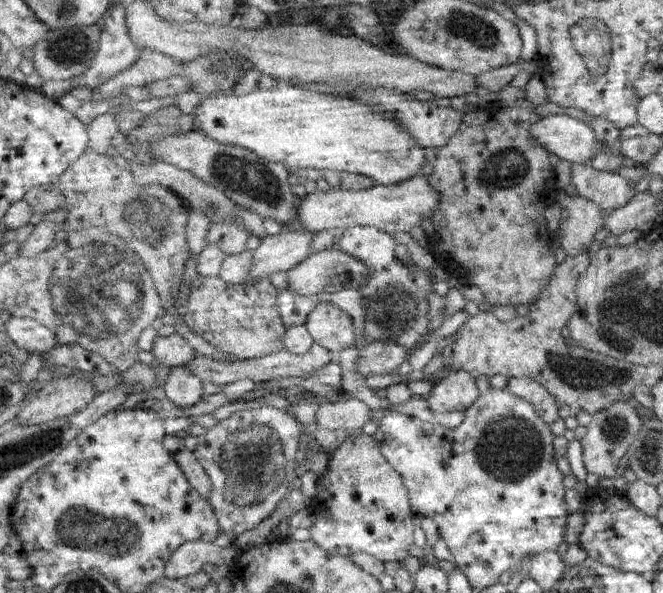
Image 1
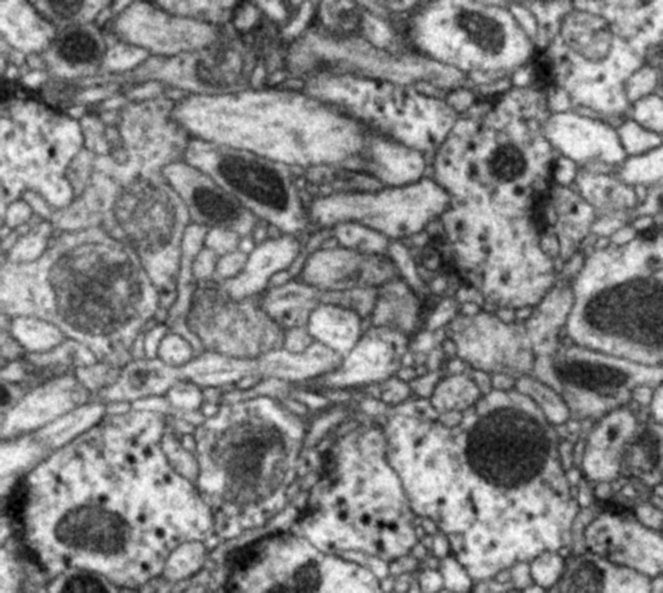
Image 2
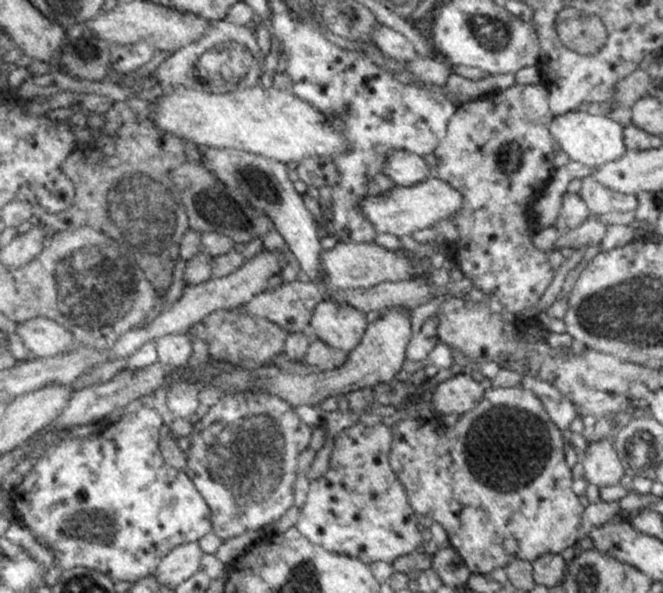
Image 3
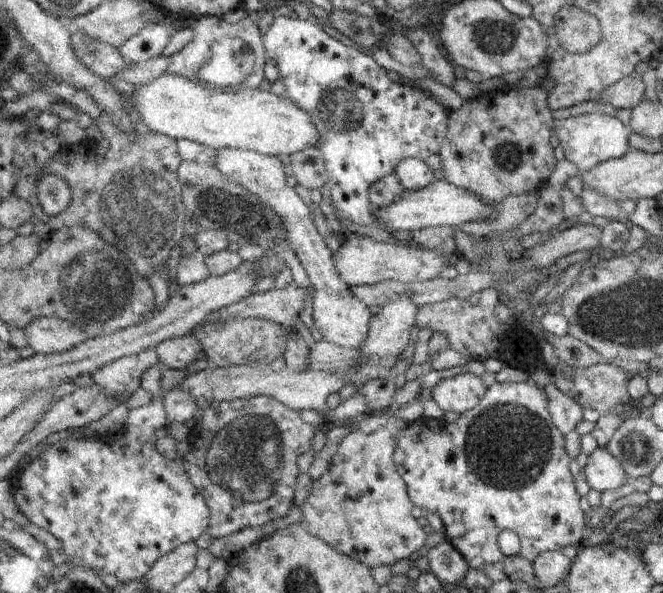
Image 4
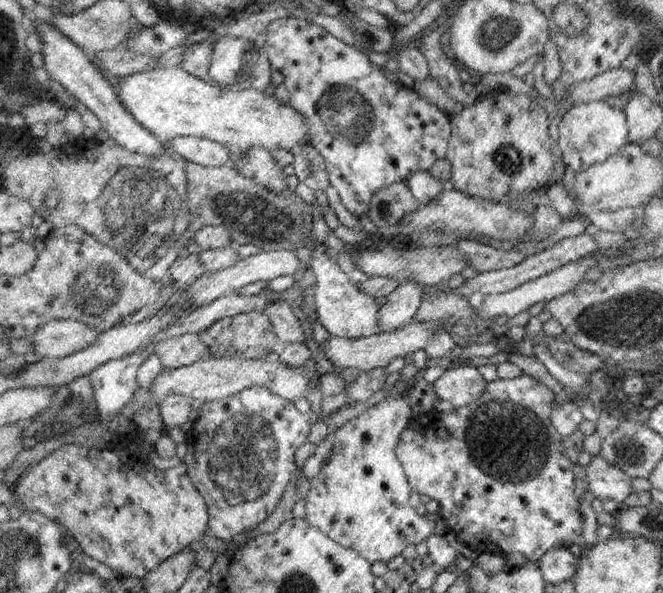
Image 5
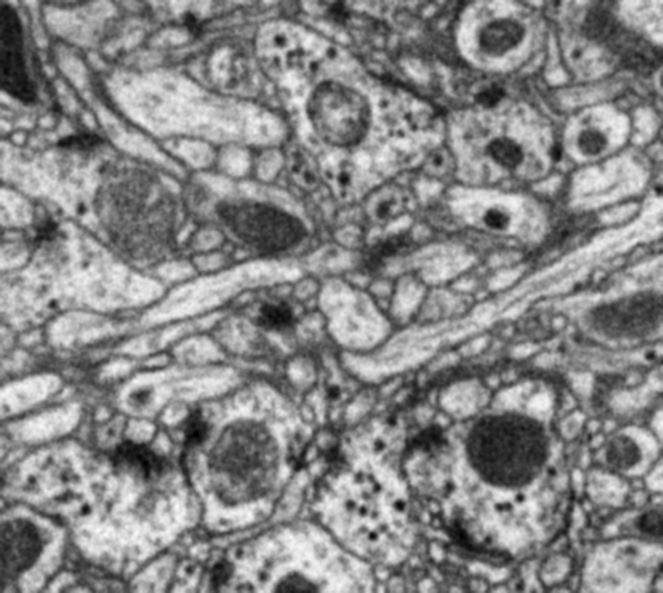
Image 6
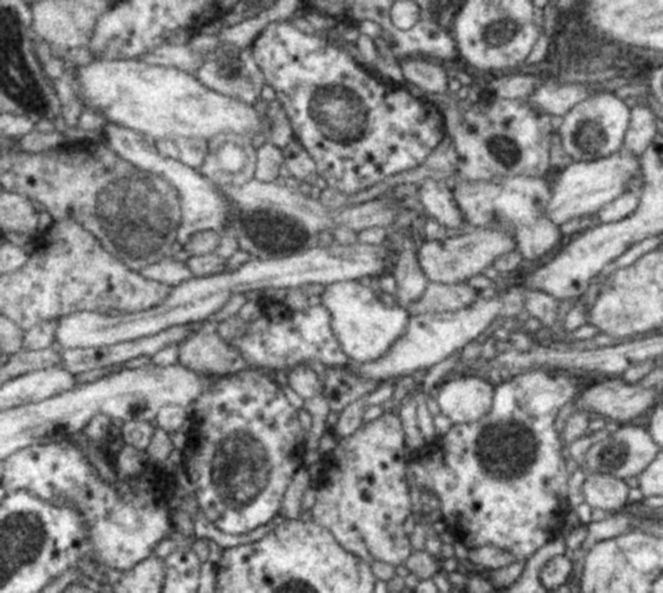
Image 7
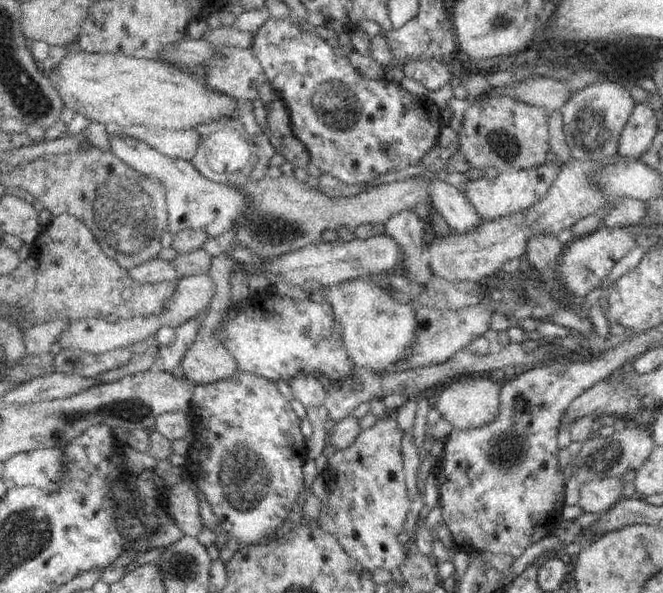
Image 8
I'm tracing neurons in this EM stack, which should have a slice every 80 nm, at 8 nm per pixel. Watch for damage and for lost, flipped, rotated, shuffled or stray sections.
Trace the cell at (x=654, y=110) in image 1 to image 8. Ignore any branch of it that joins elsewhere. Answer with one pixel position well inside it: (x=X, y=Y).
(x=636, y=139)

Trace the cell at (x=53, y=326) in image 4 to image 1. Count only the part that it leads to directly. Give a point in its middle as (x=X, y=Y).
(x=30, y=335)

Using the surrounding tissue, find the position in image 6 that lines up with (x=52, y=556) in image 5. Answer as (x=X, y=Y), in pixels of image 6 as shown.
(x=41, y=557)

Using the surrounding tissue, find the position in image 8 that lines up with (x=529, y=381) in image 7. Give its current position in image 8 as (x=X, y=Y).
(x=536, y=381)

